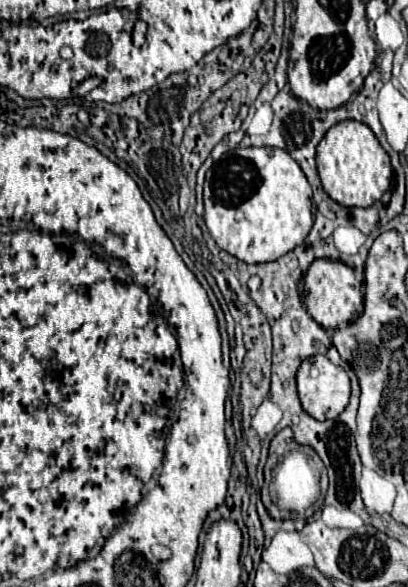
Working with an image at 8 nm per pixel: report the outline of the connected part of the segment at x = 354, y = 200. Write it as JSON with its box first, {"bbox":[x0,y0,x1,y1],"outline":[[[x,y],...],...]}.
{"bbox":[316,120,392,208],"outline":[[[344,120],[332,126],[316,148],[316,164],[324,192],[340,206],[366,208],[376,204],[392,182],[392,164],[374,132],[356,120]]]}

